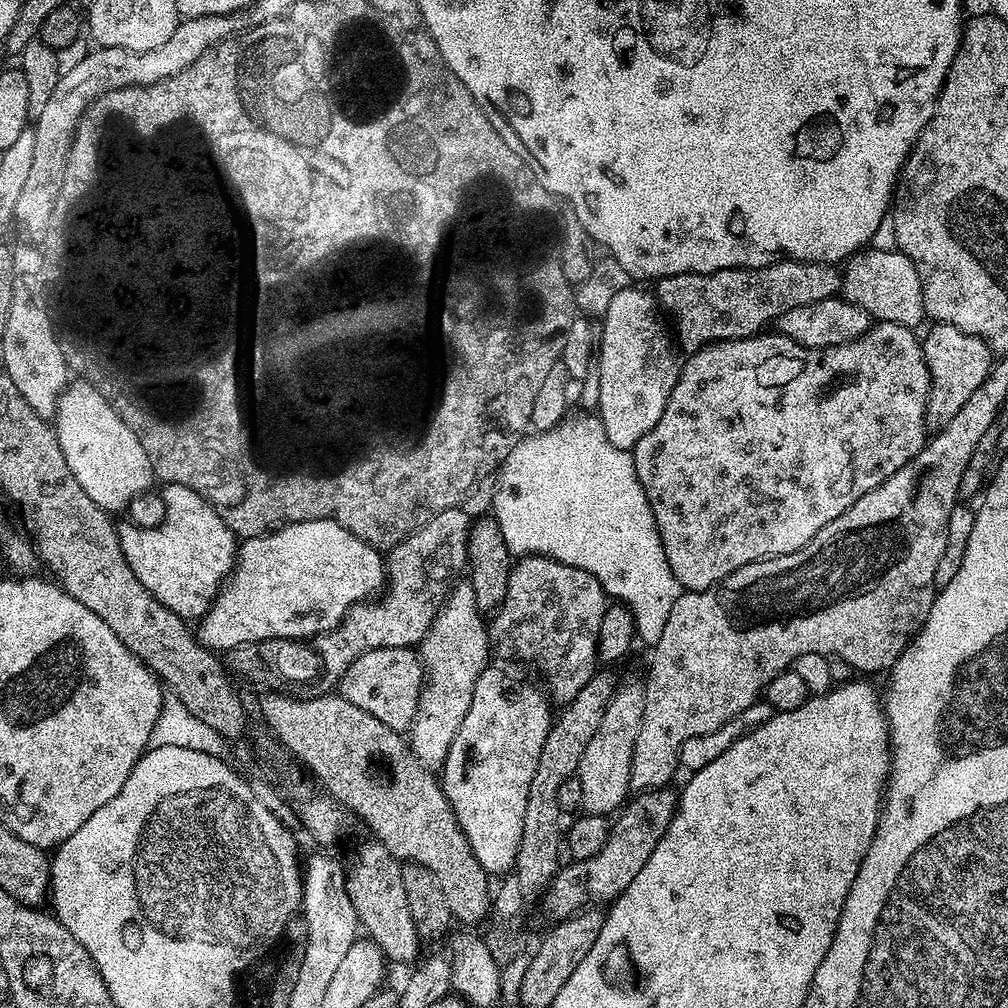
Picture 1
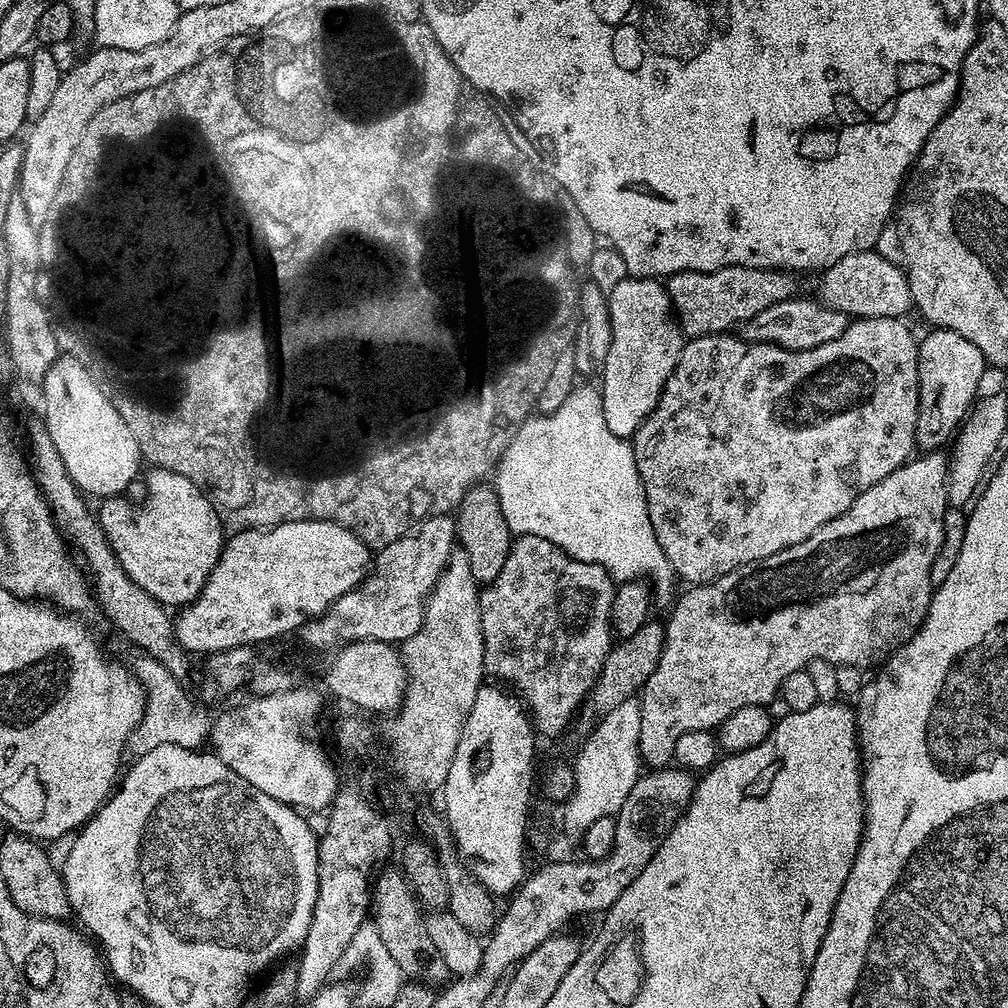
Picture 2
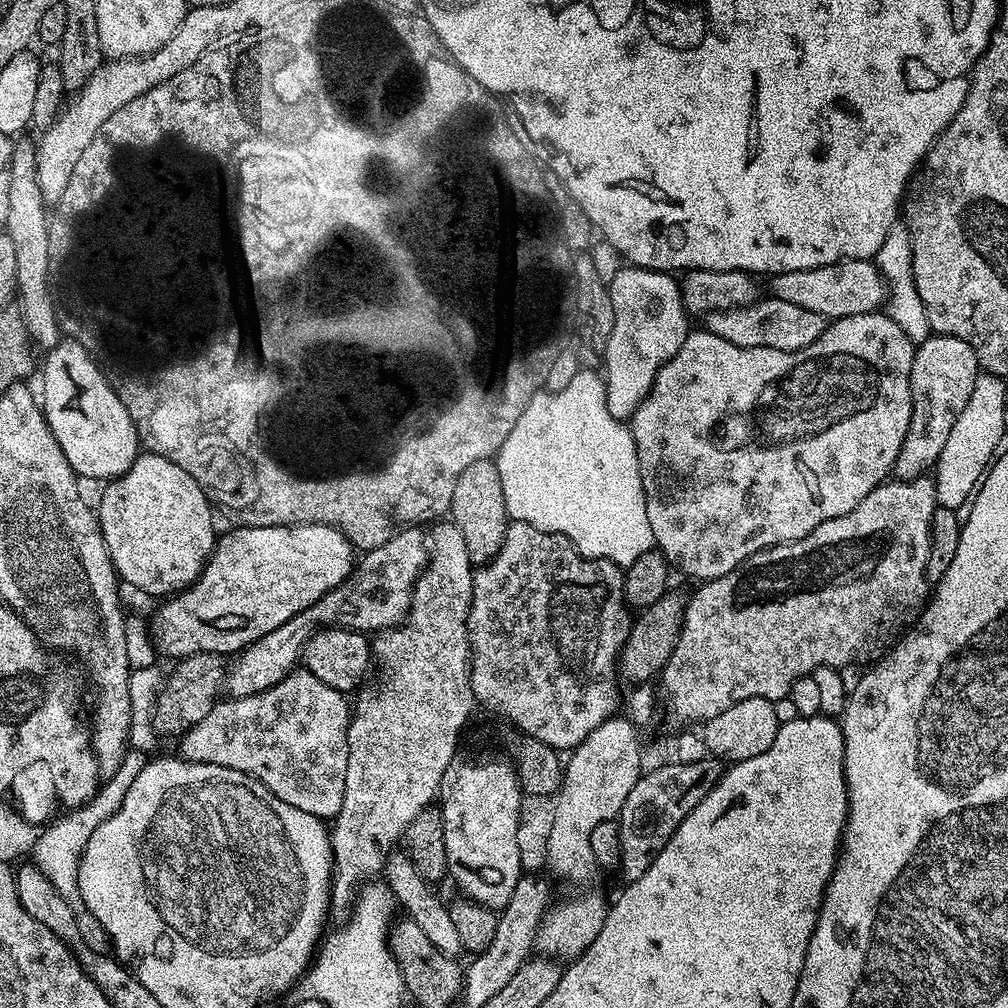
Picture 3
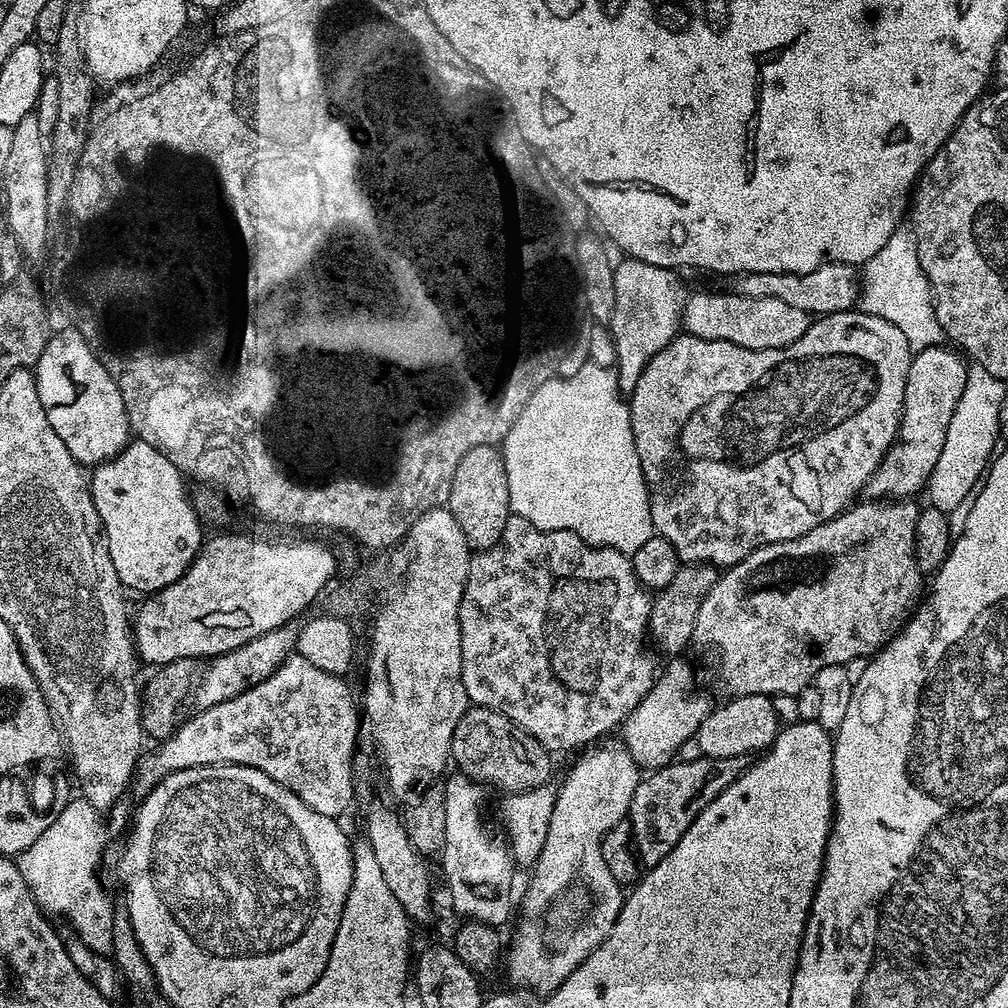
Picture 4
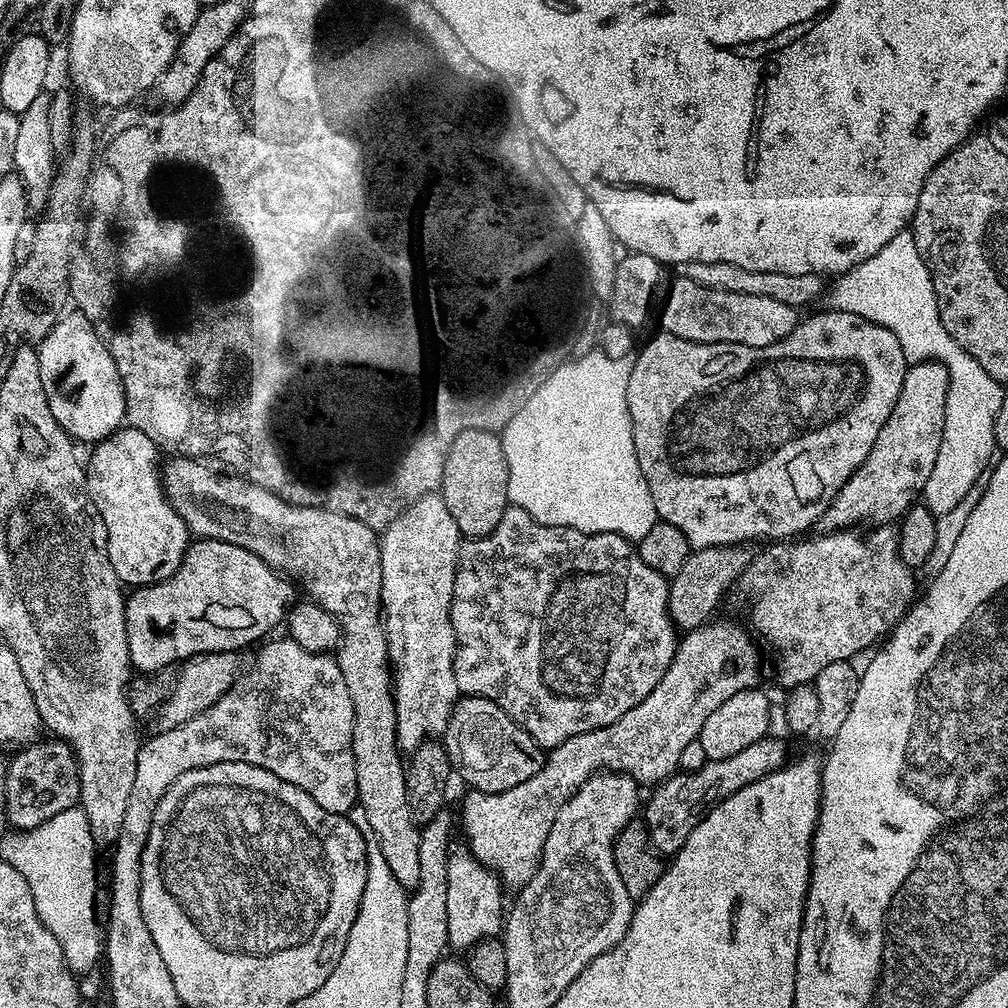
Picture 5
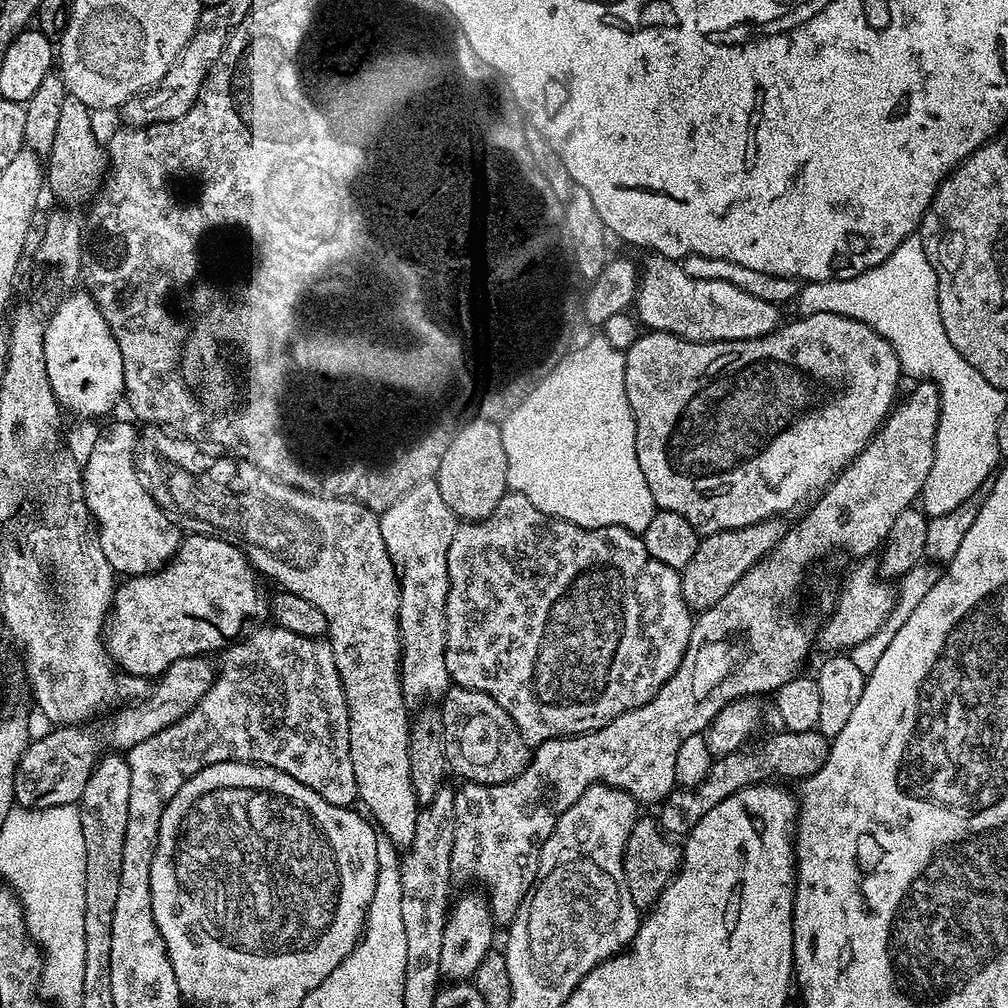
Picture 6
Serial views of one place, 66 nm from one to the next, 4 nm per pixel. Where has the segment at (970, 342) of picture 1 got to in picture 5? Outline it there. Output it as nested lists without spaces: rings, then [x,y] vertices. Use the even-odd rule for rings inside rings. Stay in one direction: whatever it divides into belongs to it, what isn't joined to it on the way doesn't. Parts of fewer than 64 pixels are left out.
[[[923,360],[909,367],[902,382],[902,394],[898,394],[898,402],[894,402],[894,410],[890,410],[878,442],[874,442],[870,454],[866,454],[866,462],[858,466],[822,514],[818,525],[821,533],[852,530],[860,526],[856,524],[892,524],[917,503],[930,470],[934,470],[934,462],[938,462],[949,386],[948,371],[939,360]]]

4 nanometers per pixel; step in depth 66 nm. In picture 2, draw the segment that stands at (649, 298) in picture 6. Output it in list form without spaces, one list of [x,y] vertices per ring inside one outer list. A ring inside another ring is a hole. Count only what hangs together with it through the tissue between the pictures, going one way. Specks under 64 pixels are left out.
[[[816,298],[800,299],[774,302],[774,306],[766,306],[762,314],[754,314],[754,318],[742,325],[743,339],[753,344],[777,344],[779,348],[801,352],[822,346],[822,342],[834,342],[848,329],[850,317],[842,314],[842,310],[834,310]]]

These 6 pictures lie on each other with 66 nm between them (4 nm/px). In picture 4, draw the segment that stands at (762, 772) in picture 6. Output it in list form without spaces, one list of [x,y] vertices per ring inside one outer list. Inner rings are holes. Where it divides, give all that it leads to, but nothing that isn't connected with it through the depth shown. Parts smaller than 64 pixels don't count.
[[[700,755],[694,762],[677,759],[665,768],[649,771],[634,790],[627,819],[632,827],[632,842],[639,863],[645,869],[652,868],[690,830],[694,818],[726,790],[748,768],[749,757],[712,758]]]

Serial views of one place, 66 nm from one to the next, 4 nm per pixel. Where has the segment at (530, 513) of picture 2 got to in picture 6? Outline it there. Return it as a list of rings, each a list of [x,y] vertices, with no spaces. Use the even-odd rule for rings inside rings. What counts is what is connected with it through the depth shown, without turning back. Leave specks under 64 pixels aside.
[[[596,334],[593,340],[586,341],[581,348],[573,347],[568,355],[558,362],[558,366],[554,366],[554,370],[550,370],[550,374],[546,374],[546,378],[540,380],[530,395],[509,416],[504,417],[500,424],[500,433],[502,434],[502,446],[506,446],[509,489],[526,494],[526,498],[530,498],[530,502],[534,502],[534,506],[538,506],[538,510],[559,520],[569,520],[571,524],[577,524],[583,528],[622,526],[626,530],[642,534],[646,530],[646,526],[650,526],[650,518],[654,518],[658,509],[650,494],[650,486],[646,486],[646,478],[642,478],[642,466],[638,466],[634,414],[630,410],[630,402],[626,398],[624,352],[612,346],[603,335]]]

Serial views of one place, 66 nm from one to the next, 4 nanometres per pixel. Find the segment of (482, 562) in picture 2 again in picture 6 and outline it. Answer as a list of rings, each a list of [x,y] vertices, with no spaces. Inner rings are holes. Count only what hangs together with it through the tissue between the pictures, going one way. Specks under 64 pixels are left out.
[[[479,418],[461,423],[446,446],[446,454],[442,454],[434,479],[442,494],[442,502],[446,502],[461,521],[485,520],[494,514],[494,506],[498,506],[505,492],[509,491],[506,446],[502,446],[500,424]]]

